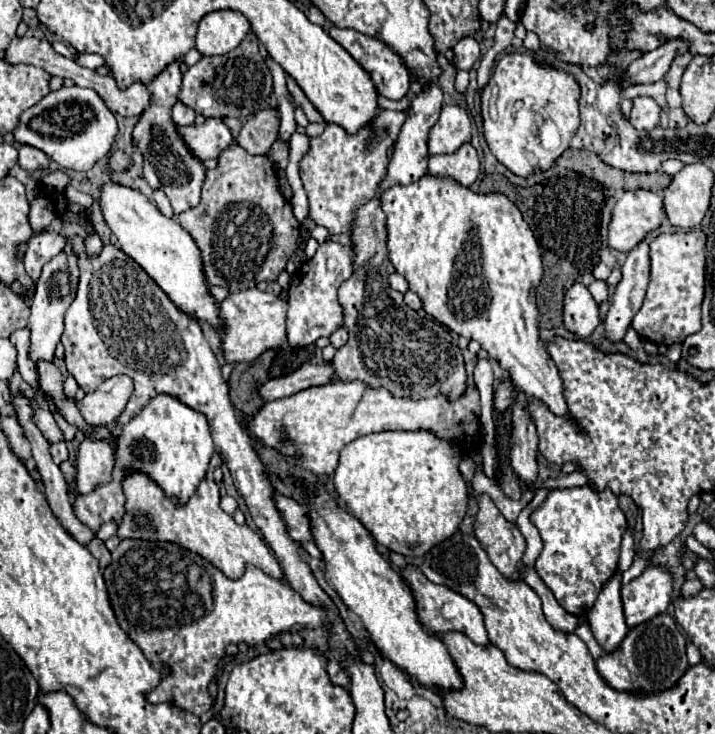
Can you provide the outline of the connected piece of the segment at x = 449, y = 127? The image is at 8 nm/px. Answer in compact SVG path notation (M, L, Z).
M443 106L439 122L431 128L431 134L429 134L429 154L451 154L463 142L469 142L469 140L471 140L471 118L467 110L461 106Z

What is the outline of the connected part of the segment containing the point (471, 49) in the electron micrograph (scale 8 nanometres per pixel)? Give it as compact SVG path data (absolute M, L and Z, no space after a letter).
M463 38L453 48L453 68L455 70L471 70L479 60L479 44L475 38Z

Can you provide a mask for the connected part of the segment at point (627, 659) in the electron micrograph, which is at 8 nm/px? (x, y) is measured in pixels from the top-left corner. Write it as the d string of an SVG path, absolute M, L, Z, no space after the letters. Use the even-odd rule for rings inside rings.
M659 614L645 624L631 628L619 652L603 654L597 660L597 672L611 688L641 696L659 694L675 688L681 676L687 672L687 668L689 662L685 652L685 638L669 614Z

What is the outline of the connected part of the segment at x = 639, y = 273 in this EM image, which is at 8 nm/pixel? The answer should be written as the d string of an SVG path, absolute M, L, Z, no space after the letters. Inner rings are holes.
M643 240L643 244L637 244L629 254L625 264L621 266L623 278L617 284L617 290L613 294L613 304L605 318L605 338L611 342L623 342L627 330L631 328L633 316L639 312L647 284L649 284L649 272L647 272L647 252L649 244Z

